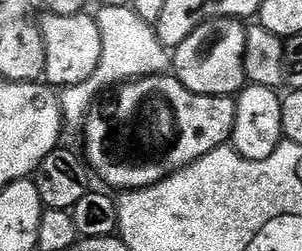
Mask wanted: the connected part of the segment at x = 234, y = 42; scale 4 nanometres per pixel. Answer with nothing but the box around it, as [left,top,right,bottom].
[173,19,247,96]

